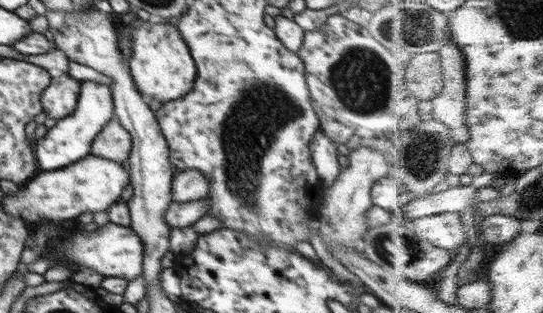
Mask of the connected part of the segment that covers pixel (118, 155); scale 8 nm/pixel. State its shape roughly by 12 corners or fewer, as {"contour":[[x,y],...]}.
{"contour":[[114,117],[93,140],[91,154],[125,163],[130,134]]}

